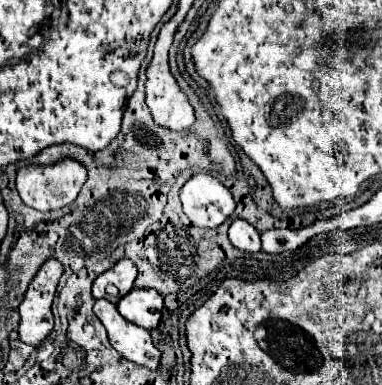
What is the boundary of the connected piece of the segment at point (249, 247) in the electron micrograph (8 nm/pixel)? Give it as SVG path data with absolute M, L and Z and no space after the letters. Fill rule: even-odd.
M235 218L229 226L229 240L235 248L245 250L245 252L259 252L261 250L261 240L259 240L259 232L255 230L255 226L251 226L247 220L243 218Z

